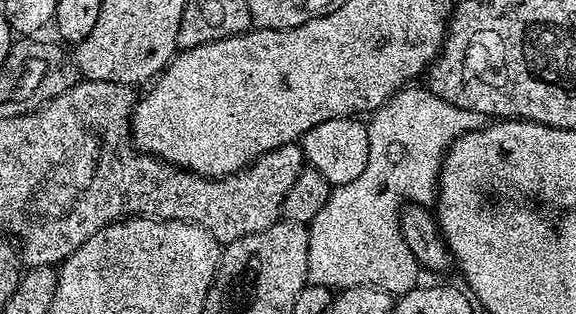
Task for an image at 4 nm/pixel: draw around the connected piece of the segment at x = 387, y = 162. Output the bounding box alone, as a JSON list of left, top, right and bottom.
[308,87,483,295]

